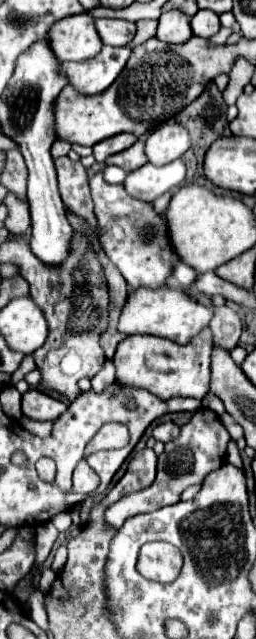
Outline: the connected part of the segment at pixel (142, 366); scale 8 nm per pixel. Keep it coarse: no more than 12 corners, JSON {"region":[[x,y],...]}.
{"region":[[213,334],[129,336],[115,382],[163,400],[209,390]]}

